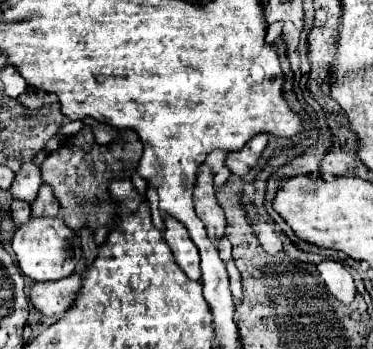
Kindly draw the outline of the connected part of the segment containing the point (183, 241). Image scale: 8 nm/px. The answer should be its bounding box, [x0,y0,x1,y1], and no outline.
[163,217,201,281]

